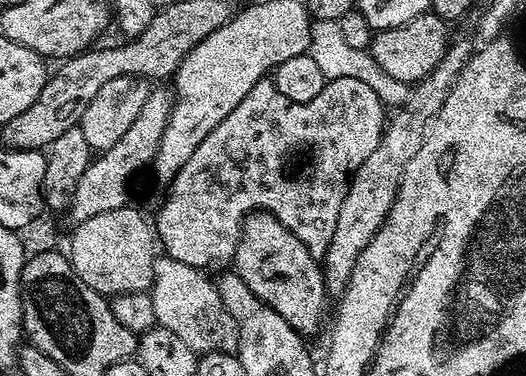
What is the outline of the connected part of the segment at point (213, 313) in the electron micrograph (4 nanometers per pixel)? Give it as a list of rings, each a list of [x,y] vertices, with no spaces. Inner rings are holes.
[[[159,255],[154,262],[154,278],[150,295],[154,302],[154,314],[159,327],[171,330],[177,338],[182,338],[190,350],[198,354],[205,352],[231,352],[235,353],[240,346],[238,326],[230,316],[229,305],[219,297],[217,285],[212,280],[208,281],[203,271],[194,266],[186,266],[186,262],[178,262],[166,255]]]

